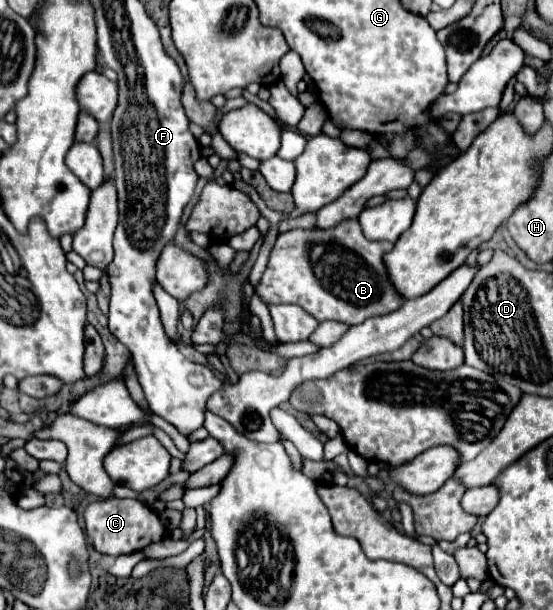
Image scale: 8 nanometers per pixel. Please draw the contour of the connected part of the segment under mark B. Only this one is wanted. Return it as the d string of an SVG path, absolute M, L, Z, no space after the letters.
M342 221L340 225L322 231L322 229L292 229L286 233L280 233L276 239L276 245L270 253L268 267L264 271L264 277L260 285L256 287L256 293L264 303L290 303L298 305L304 311L308 311L318 321L342 321L348 325L358 325L364 319L386 315L396 311L400 305L404 305L406 299L402 299L396 291L396 287L390 281L388 269L384 265L384 255L392 251L392 243L388 241L368 241L362 235L358 221Z

